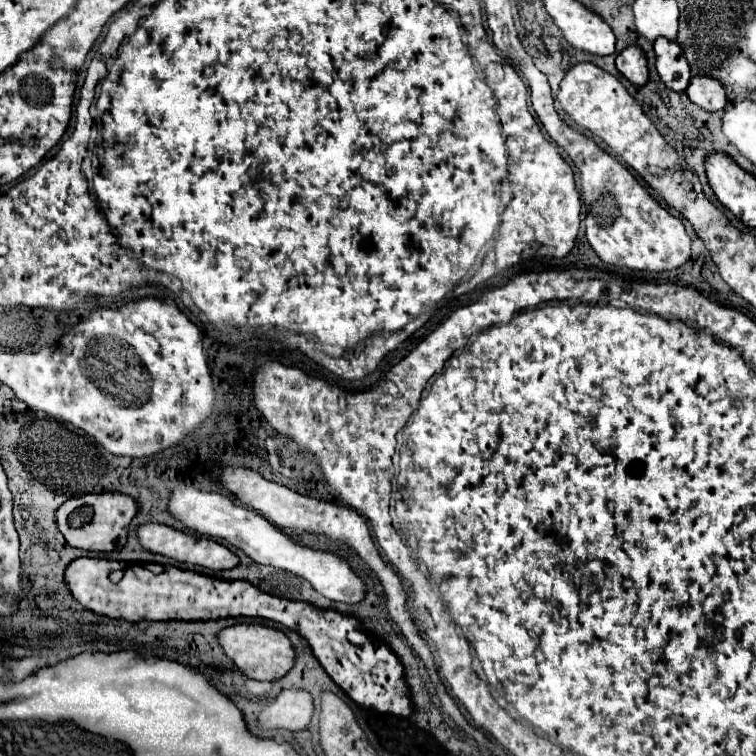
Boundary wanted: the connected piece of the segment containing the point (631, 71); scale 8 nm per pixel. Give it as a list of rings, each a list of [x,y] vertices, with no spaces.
[[[633,47],[623,49],[617,57],[617,69],[635,87],[647,83],[647,59],[641,53],[641,49],[633,49]]]

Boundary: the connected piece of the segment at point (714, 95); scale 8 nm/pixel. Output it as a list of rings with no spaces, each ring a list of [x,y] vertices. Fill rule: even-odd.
[[[693,77],[685,93],[691,103],[699,105],[703,111],[709,111],[709,113],[721,111],[727,103],[723,87],[709,77]]]

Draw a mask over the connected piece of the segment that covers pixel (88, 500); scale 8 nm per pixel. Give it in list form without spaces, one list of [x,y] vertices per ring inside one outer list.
[[[101,493],[101,495],[81,495],[65,501],[57,513],[57,527],[71,547],[85,551],[113,551],[121,549],[127,539],[127,525],[137,513],[137,505],[129,495],[123,493]]]

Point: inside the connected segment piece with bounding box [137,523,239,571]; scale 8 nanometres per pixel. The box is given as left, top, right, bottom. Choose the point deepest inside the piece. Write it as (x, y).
(156, 538)

